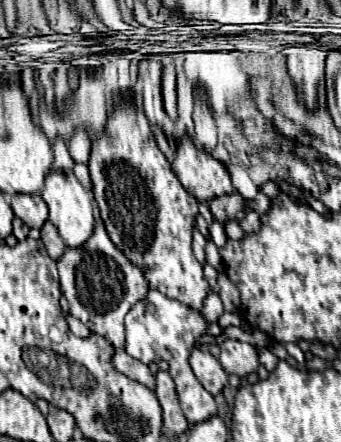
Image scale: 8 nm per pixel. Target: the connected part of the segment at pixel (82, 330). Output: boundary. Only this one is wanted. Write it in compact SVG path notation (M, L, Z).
M68 313L68 325L70 325L70 331L74 333L74 335L78 335L78 337L88 337L90 335L90 329L80 321L80 319L76 319L76 317L72 317L70 313Z

